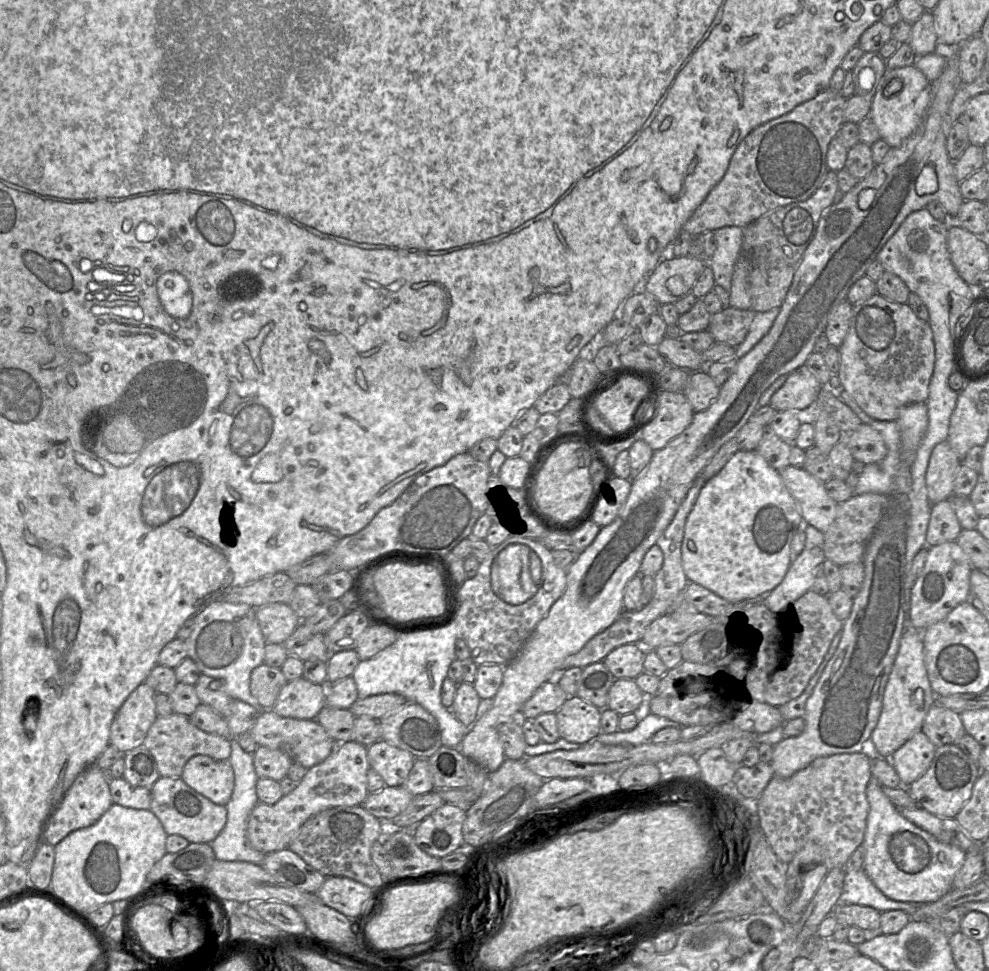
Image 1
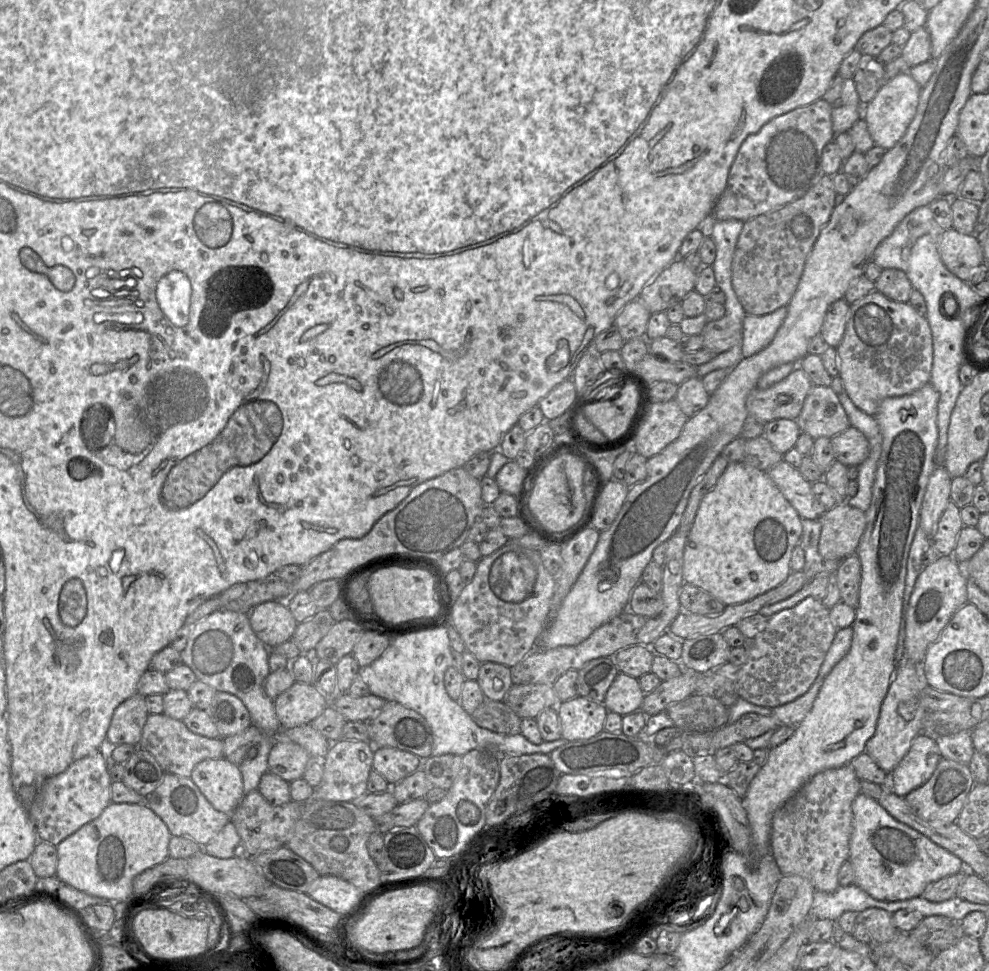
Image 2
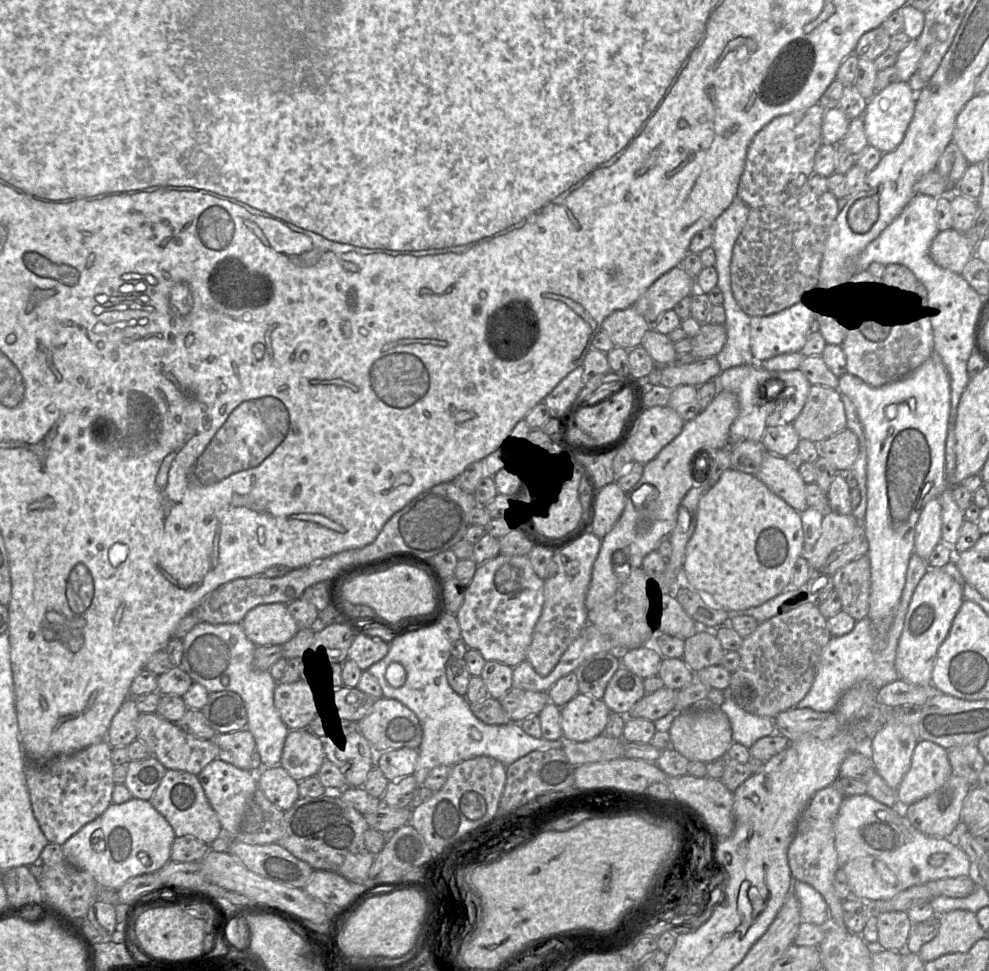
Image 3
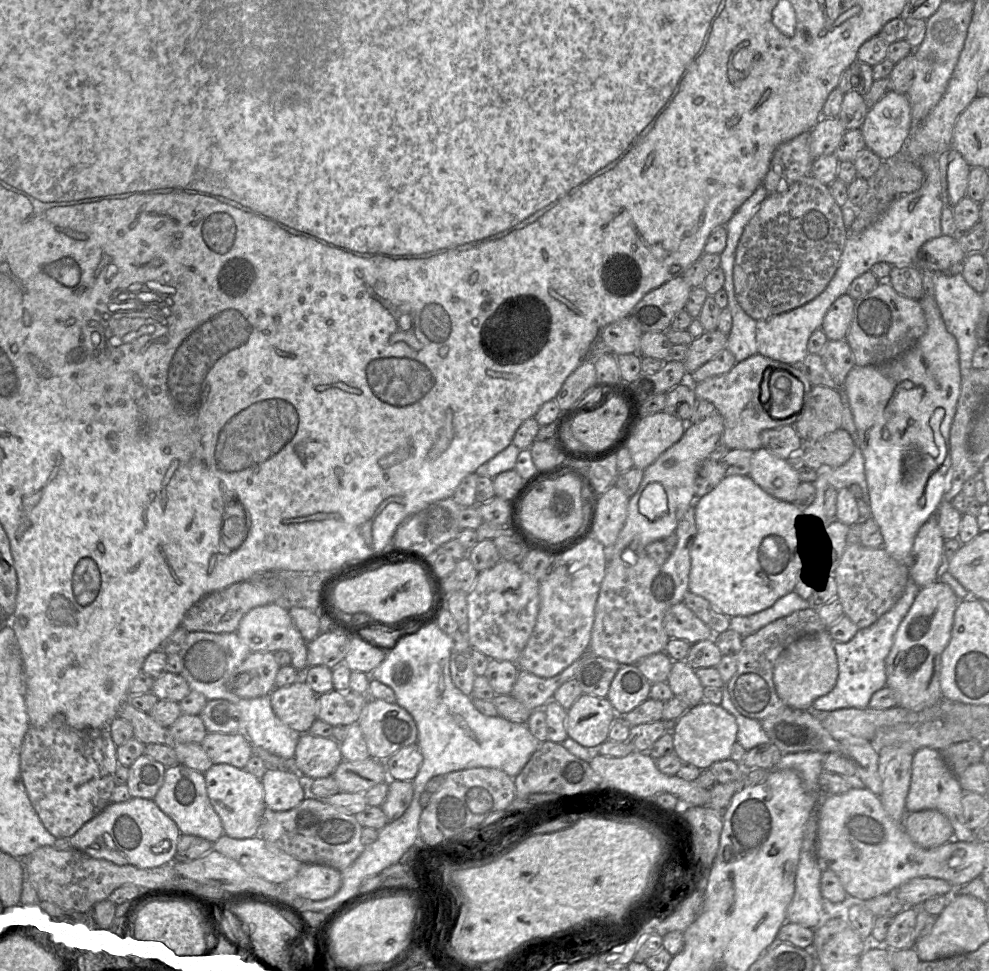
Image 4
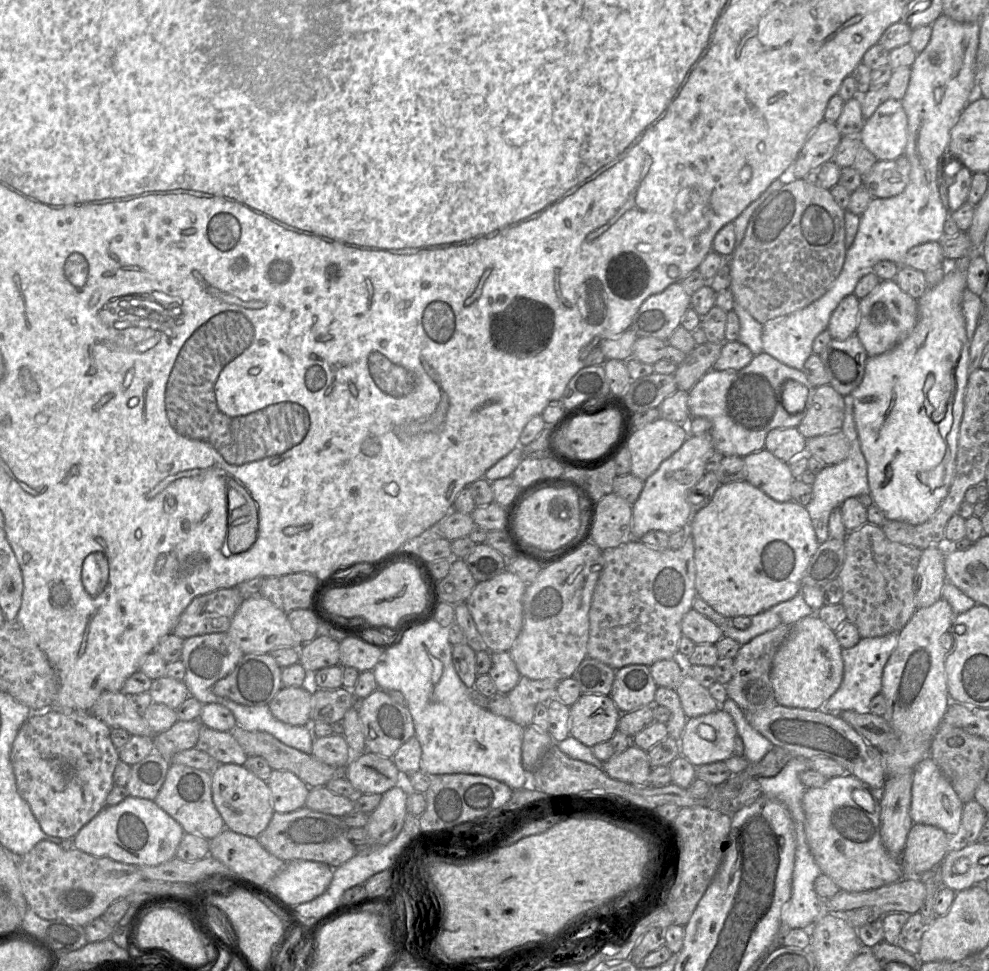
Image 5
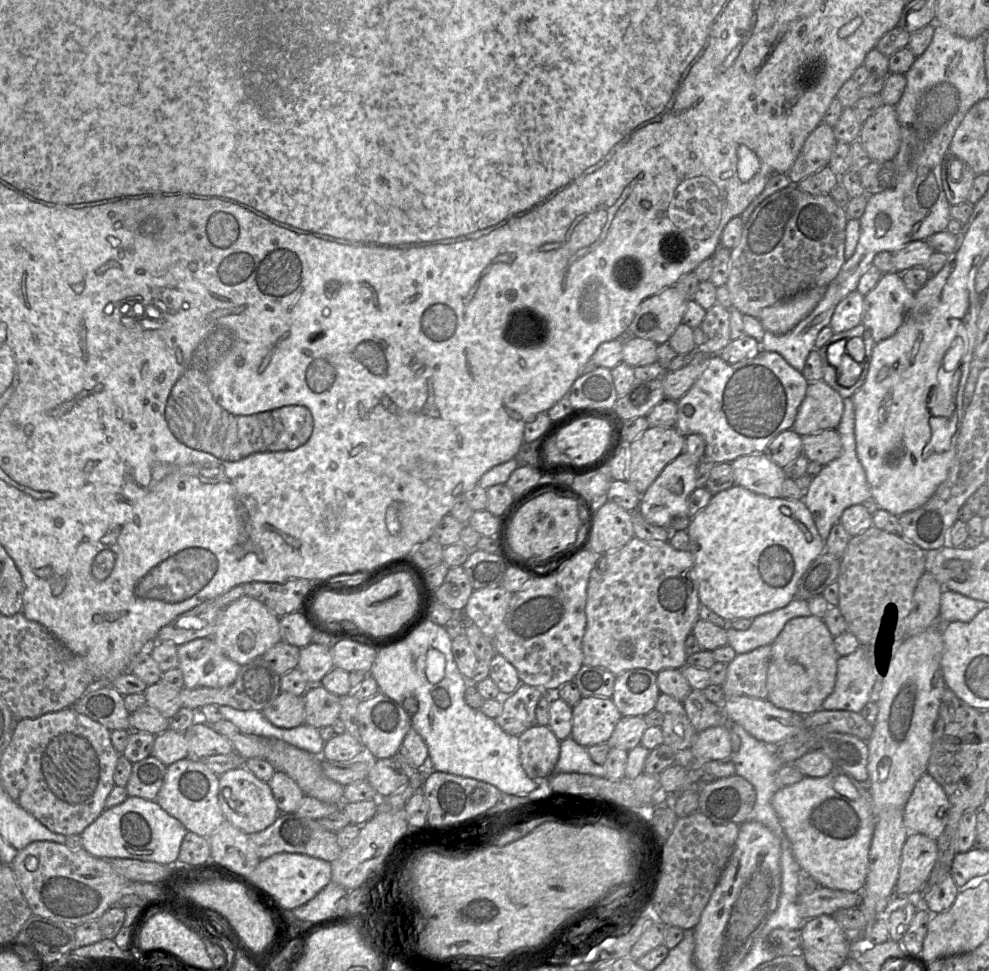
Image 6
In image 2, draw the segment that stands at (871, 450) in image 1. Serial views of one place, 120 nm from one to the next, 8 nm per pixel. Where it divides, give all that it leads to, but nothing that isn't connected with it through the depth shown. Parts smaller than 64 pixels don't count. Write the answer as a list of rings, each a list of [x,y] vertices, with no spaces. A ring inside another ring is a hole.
[[[852,426],[832,437],[831,443],[836,460],[847,467],[861,465],[870,454],[867,438]]]

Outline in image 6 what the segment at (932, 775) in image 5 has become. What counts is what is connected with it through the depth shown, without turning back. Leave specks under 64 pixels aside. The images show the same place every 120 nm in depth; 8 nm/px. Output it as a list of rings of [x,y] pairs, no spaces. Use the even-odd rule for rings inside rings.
[[[925,773],[915,784],[904,807],[903,823],[909,834],[923,834],[936,840],[943,833],[949,800],[940,784]]]

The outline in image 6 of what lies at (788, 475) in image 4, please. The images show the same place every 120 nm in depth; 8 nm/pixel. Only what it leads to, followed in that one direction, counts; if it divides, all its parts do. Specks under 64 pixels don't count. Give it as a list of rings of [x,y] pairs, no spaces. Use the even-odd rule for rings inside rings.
[[[765,453],[741,456],[731,463],[735,485],[769,498],[782,497],[785,469]]]

